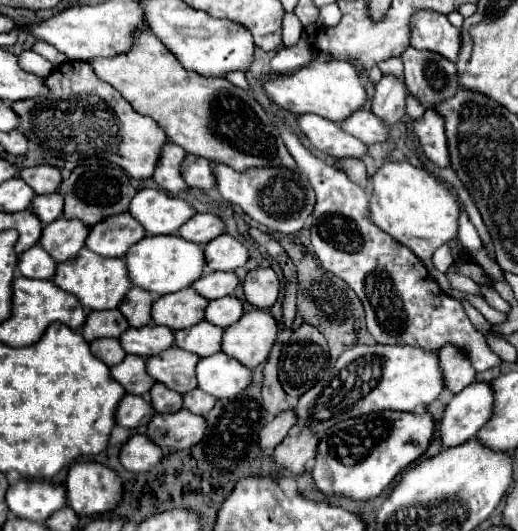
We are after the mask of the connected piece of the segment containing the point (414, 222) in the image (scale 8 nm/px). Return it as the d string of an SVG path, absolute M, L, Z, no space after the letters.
M386 163L374 173L374 189L370 197L370 217L372 221L392 235L398 243L406 245L428 269L432 267L432 253L458 239L458 217L460 201L458 197L440 183L436 175L424 167L414 167L410 163Z

